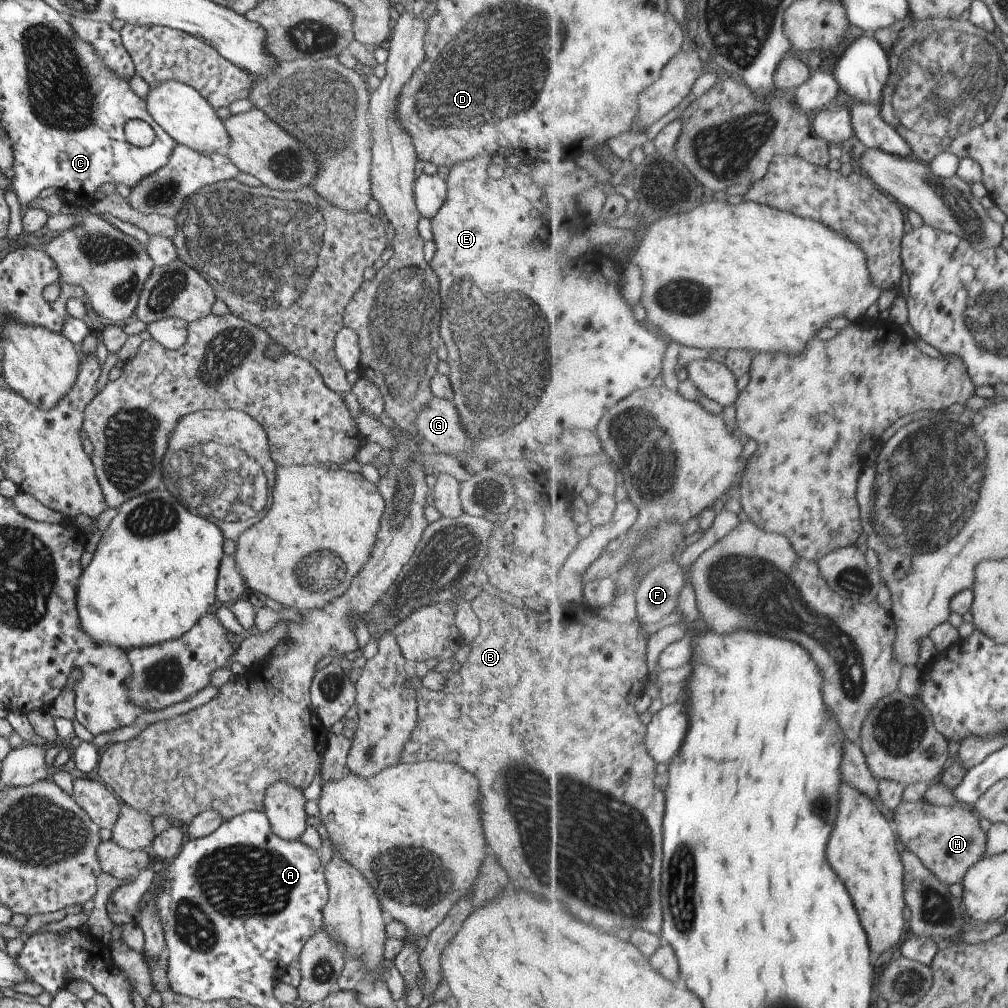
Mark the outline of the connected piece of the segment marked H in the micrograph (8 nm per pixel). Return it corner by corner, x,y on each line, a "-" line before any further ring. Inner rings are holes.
925,799
914,803
903,802
895,814
903,848
917,853
924,865
946,885
963,885
969,869
985,858
988,831
981,828
980,818
974,807
960,803
955,806
936,806

